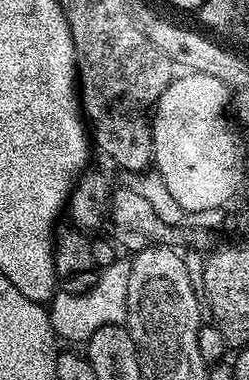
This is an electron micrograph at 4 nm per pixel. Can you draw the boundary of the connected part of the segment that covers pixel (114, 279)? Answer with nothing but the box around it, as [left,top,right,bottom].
[48,258,131,344]

